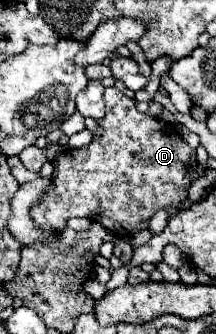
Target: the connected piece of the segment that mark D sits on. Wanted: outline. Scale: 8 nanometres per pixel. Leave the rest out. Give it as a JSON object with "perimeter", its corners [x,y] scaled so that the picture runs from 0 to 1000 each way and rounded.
{"perimeter":[[[542,260],[486,266],[486,314],[491,341],[449,362],[477,398],[375,446],[301,446],[245,482],[255,518],[236,578],[190,608],[171,608],[144,638],[199,692],[282,692],[310,674],[310,656],[412,650],[421,662],[495,680],[523,704],[616,704],[690,680],[690,656],[718,632],[856,602],[866,566],[894,548],[894,524],[875,524],[875,476],[903,476],[903,446],[856,428],[801,374],[681,338],[644,338],[625,320],[634,302],[569,284]]]}

